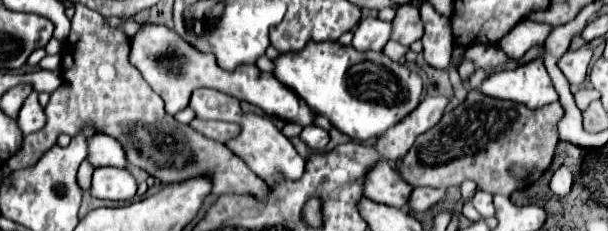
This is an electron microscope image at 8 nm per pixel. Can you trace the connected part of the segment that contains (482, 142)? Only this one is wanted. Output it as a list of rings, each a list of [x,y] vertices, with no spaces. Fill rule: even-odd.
[[[470,89],[466,95],[466,101],[456,105],[452,111],[444,111],[444,117],[436,127],[428,129],[428,133],[422,133],[412,149],[402,157],[402,179],[408,181],[412,187],[434,187],[434,189],[448,189],[448,187],[460,187],[466,179],[474,179],[474,183],[486,191],[486,193],[500,193],[510,195],[516,189],[522,189],[526,185],[526,177],[516,177],[512,173],[514,167],[526,169],[528,173],[532,169],[546,171],[552,161],[552,153],[556,147],[556,125],[560,117],[564,115],[564,109],[560,101],[554,101],[540,109],[526,109],[526,105],[514,105],[512,101],[496,101],[494,97],[484,97],[480,89]]]

